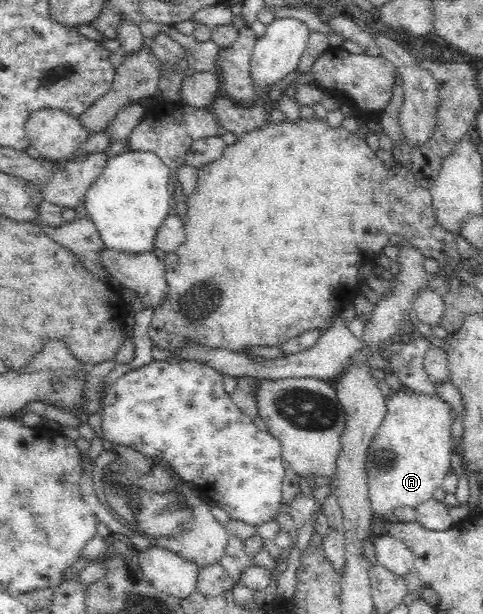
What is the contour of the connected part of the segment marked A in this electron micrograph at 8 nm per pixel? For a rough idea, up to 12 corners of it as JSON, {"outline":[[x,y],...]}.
{"outline":[[391,391],[365,468],[374,516],[431,500],[452,406]]}

